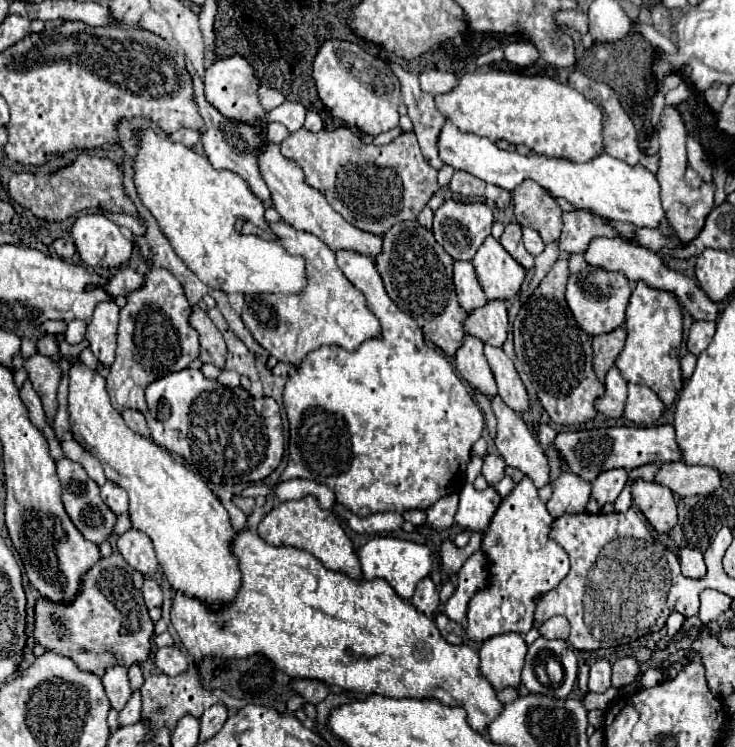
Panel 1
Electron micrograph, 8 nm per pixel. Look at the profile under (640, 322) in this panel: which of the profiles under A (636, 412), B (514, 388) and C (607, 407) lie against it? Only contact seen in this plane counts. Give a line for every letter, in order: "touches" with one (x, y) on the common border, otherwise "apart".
A: touches (651, 390)
B: apart
C: touches (621, 373)

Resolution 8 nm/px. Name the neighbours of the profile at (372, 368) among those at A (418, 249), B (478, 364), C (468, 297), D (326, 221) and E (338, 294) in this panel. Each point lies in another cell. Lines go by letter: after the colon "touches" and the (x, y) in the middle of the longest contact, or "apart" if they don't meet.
A: touches (407, 313)
B: touches (460, 375)
C: apart
D: touches (356, 251)
E: touches (367, 308)

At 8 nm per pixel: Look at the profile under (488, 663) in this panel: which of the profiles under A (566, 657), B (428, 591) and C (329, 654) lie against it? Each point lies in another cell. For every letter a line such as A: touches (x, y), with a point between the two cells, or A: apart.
A: touches (523, 663)
B: apart
C: touches (482, 674)

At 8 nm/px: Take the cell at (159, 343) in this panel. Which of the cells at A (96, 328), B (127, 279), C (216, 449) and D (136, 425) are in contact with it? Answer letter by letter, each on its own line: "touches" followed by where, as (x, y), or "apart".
A: touches (116, 338)
B: touches (139, 287)
C: touches (155, 380)
D: touches (134, 409)

